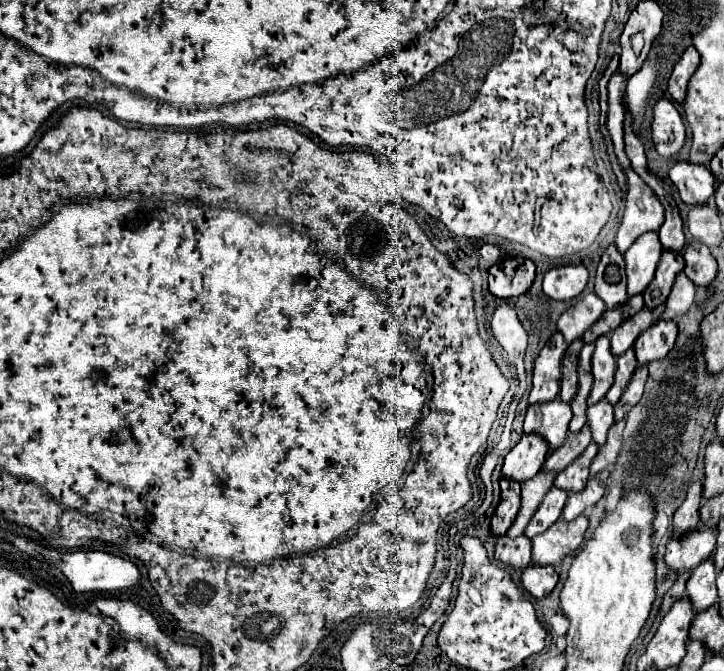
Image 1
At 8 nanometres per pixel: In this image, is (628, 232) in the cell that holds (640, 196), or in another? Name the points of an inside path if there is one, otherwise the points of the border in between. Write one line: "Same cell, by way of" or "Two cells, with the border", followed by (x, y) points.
Same cell, by way of (631, 213)

